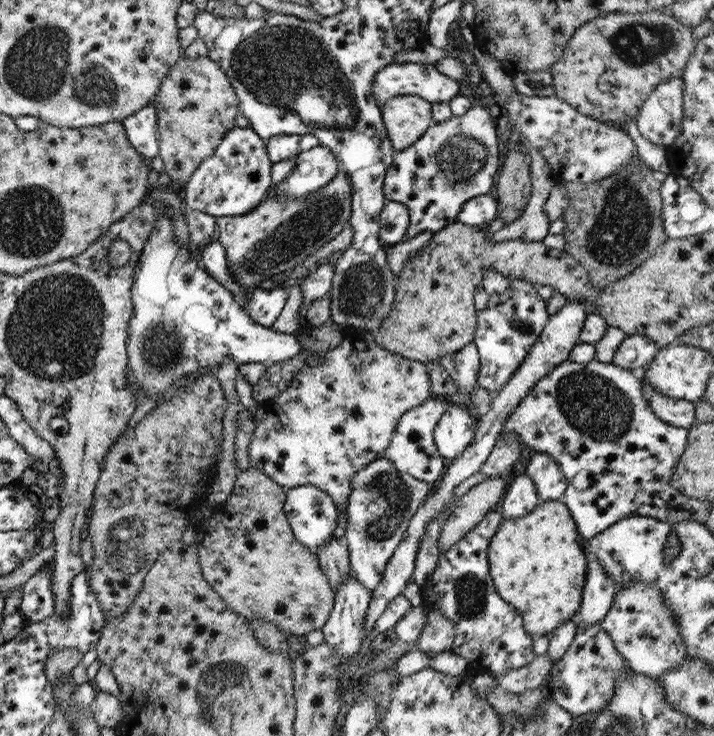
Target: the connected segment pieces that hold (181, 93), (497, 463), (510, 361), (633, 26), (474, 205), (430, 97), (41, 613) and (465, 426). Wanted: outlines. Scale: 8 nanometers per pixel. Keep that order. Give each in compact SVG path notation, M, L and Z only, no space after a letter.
M208 56L180 57L163 78L154 102L159 132L159 155L164 171L182 186L192 173L220 144L223 136L235 126L239 102L227 74Z
M513 432L500 436L480 472L488 476L496 476L510 469L520 458L524 446L520 445L516 438Z
M508 278L509 289L502 294L495 294L488 299L488 304L482 311L477 311L477 330L474 334L474 344L479 354L478 384L490 392L497 393L506 386L526 355L534 347L546 323L551 318L548 314L547 301L542 300L537 293L538 286L521 278Z
M667 10L597 16L577 27L564 49L562 58L551 66L555 96L594 120L623 127L628 118L637 116L638 108L661 82L683 76L683 70L696 45L693 28L670 15Z
M490 193L483 194L464 203L457 216L459 223L480 227L486 223L494 221L499 214L500 204Z
M391 62L374 75L372 92L381 107L394 96L405 94L421 96L431 103L449 102L454 96L458 95L461 85L463 85L463 82L448 78L433 64Z
M51 563L43 566L23 586L22 603L18 612L25 620L25 624L43 621L53 615L54 593L51 589L53 568Z
M456 401L443 413L435 425L433 437L435 447L446 461L462 455L466 447L474 440L476 419L460 401Z

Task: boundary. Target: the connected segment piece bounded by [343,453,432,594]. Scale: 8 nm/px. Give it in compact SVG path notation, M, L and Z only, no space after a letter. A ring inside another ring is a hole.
M383 453L370 462L366 469L358 471L351 480L351 491L345 508L345 534L343 537L349 552L351 574L372 594L385 573L386 565L396 547L402 542L410 519L430 492L432 486L401 473L390 464Z

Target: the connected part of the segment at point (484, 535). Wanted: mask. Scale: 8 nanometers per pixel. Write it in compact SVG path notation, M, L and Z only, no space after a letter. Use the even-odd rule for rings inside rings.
M498 508L486 514L486 516L468 534L464 534L450 550L442 552L438 557L437 567L430 577L430 587L424 589L424 606L427 609L438 609L440 613L446 615L454 623L455 635L450 653L456 653L469 661L470 667L481 672L501 675L508 671L526 666L535 657L533 651L534 636L526 632L523 625L523 618L514 606L510 606L500 598L493 583L489 571L489 560L487 548L492 536L496 534L498 527L503 521Z

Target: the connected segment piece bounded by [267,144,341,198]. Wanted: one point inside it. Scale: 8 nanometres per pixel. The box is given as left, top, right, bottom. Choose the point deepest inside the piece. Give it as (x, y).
(313, 169)

